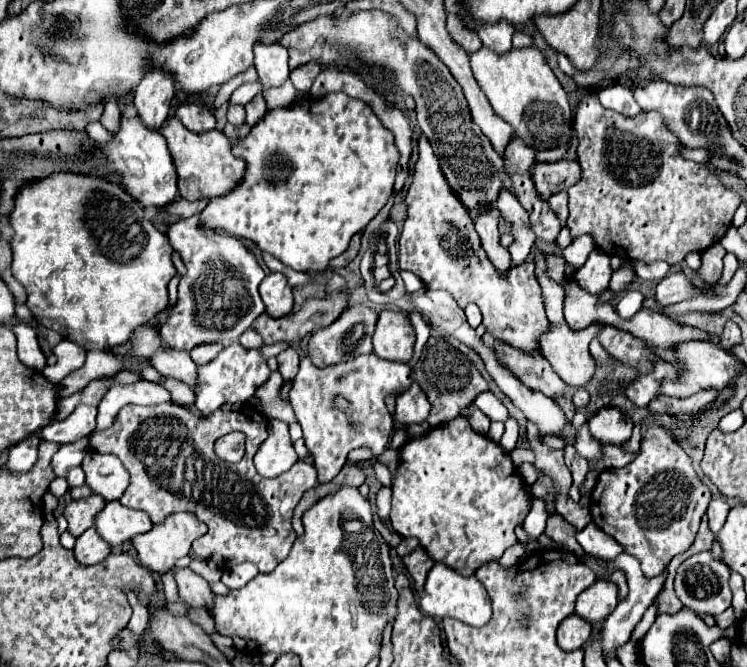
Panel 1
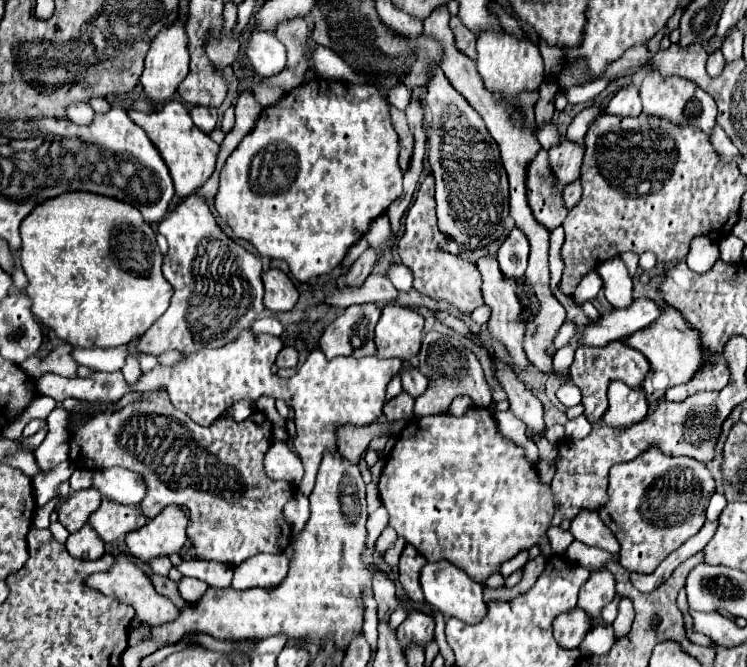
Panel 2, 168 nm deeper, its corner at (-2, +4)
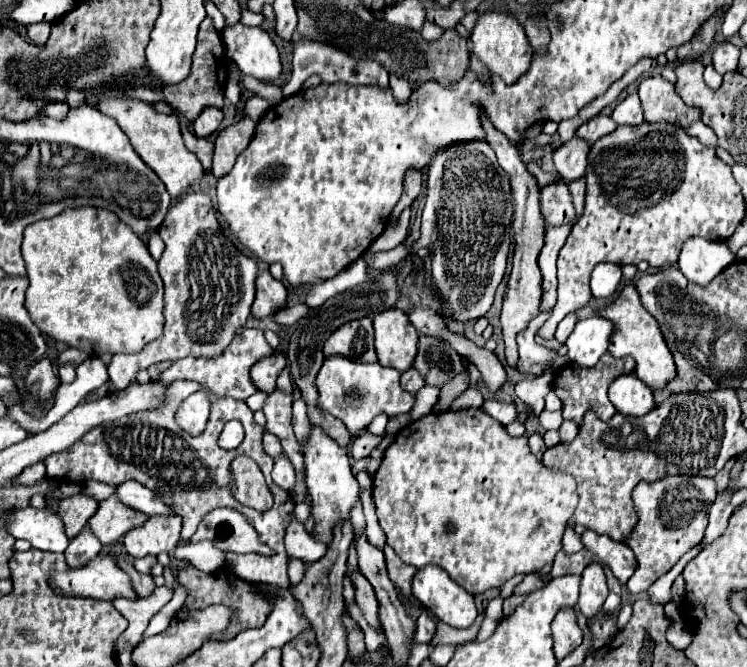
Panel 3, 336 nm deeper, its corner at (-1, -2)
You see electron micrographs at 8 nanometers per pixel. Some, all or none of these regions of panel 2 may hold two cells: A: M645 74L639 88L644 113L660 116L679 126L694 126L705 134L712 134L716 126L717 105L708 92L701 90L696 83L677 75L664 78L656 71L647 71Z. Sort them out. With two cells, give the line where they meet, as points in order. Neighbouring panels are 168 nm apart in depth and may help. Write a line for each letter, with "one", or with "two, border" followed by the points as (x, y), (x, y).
A: one

